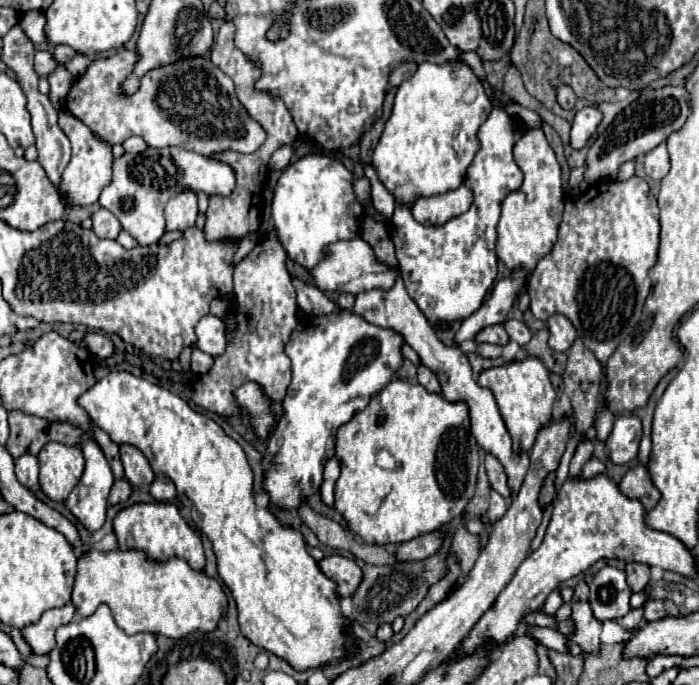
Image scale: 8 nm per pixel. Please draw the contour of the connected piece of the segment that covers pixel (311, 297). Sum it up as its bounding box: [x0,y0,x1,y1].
[291,278,339,314]

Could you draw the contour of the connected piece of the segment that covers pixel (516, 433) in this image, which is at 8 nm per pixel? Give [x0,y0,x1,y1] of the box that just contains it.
[479,358,555,452]

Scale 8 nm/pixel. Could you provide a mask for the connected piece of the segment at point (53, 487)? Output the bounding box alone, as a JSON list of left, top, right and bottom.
[37,442,83,502]

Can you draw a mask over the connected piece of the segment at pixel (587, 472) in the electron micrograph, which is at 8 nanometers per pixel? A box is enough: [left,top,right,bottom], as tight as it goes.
[581,456,605,476]

